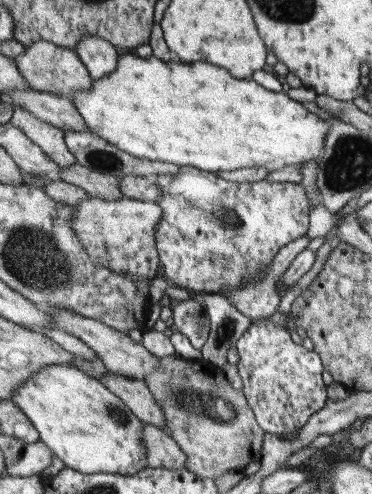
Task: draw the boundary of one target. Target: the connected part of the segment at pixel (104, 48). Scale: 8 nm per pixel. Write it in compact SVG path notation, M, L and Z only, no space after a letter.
M83 35L75 47L75 53L93 79L103 79L117 69L119 49L101 37Z

